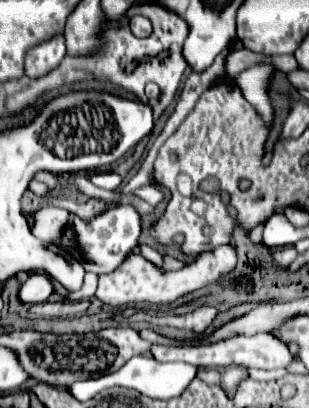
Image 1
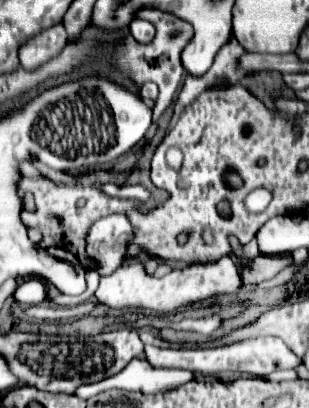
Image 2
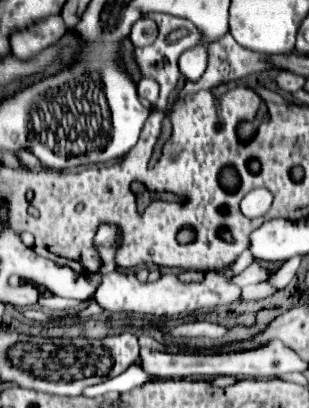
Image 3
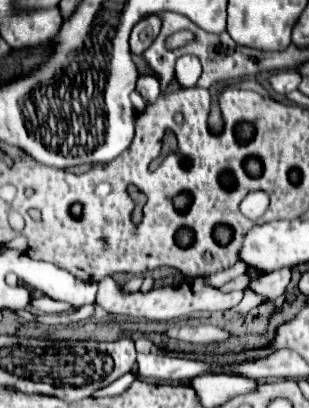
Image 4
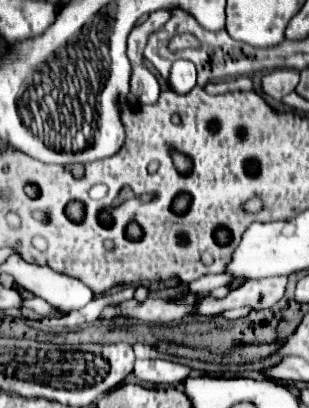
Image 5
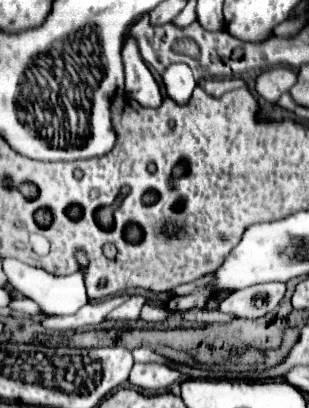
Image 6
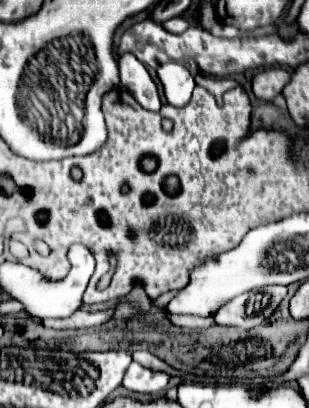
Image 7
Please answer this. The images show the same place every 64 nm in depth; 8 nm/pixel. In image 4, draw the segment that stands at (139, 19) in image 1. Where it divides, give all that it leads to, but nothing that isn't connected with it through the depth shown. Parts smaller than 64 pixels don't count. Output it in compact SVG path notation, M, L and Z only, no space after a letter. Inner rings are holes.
M152 14L152 16L140 20L132 28L132 34L130 34L130 52L140 56L152 44L152 40L158 36L160 26L162 26L162 20L158 14Z

